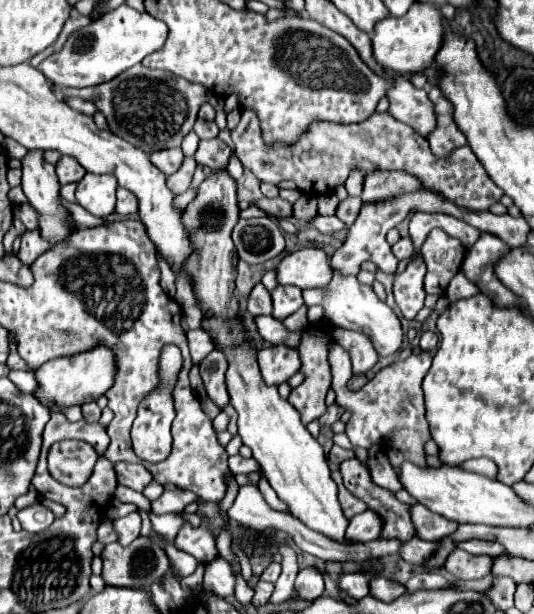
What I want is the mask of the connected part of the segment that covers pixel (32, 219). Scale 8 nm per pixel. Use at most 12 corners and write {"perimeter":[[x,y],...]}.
{"perimeter":[[27,202],[17,206],[27,230],[37,228],[39,216]]}

